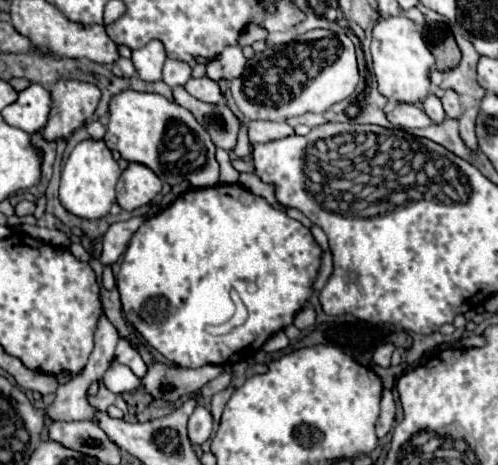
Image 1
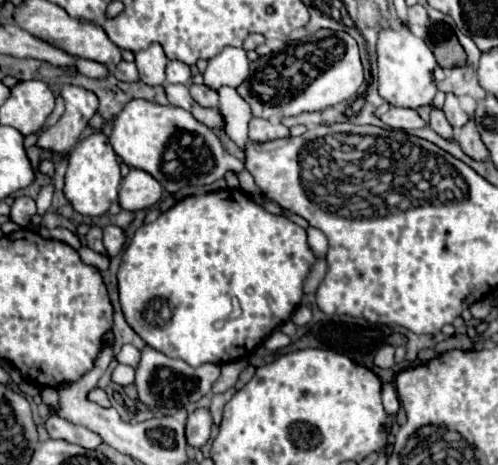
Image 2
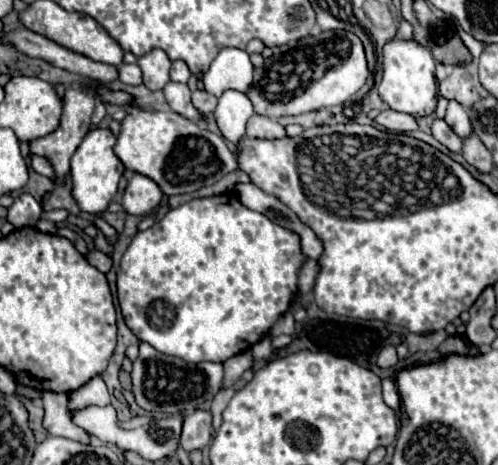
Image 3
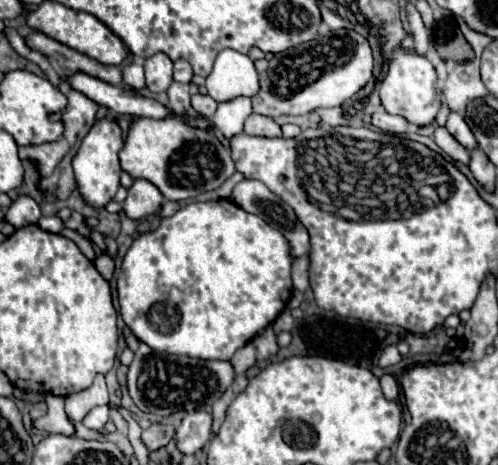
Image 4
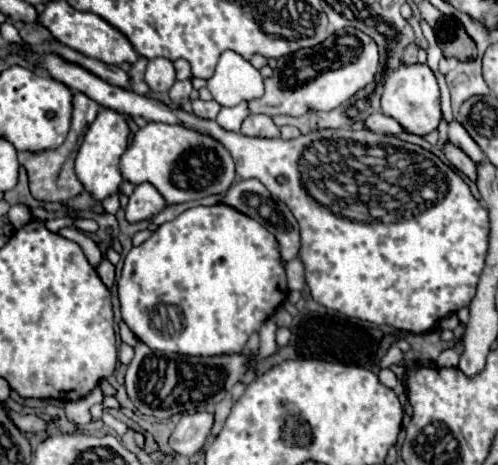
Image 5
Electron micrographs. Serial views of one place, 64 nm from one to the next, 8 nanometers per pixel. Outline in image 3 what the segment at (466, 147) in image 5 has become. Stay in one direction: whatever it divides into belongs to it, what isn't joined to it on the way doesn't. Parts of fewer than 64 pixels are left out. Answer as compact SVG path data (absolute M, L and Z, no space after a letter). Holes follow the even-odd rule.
M450 102L448 104L448 110L446 110L446 124L464 140L464 136L468 136L468 132L472 132L472 126L470 126L470 120L468 120L468 114L466 110L458 104L458 102Z

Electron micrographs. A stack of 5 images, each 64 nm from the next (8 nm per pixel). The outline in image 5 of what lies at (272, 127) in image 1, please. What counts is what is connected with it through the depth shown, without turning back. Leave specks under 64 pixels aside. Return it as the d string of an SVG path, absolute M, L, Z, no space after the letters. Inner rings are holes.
M250 114L242 122L240 132L244 136L258 136L258 138L278 138L280 136L278 126L272 122L270 116L264 116L264 114Z

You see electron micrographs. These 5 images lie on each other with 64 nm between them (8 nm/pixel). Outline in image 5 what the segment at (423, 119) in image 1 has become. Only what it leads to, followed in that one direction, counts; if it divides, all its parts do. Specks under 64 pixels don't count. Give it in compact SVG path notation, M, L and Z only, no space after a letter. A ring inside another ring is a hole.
M370 114L370 116L366 116L364 118L364 126L370 132L392 134L392 136L398 136L402 132L402 126L396 120L392 120L390 116L384 116L384 114Z

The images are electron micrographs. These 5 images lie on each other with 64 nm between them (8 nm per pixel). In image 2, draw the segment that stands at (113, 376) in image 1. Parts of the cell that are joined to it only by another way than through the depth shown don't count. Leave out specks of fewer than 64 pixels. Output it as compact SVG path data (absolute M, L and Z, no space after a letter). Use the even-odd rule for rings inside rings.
M118 364L114 374L112 374L112 380L120 386L126 386L126 384L132 384L134 382L134 368L128 366L128 364Z

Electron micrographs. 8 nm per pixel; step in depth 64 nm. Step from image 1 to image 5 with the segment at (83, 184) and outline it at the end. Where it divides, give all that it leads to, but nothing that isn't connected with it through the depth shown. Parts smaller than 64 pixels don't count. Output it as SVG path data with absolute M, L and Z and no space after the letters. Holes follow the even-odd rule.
M102 108L96 120L90 124L88 132L84 134L84 142L76 156L78 180L84 184L84 190L90 192L96 200L104 200L106 196L114 194L122 184L120 156L126 152L128 144L130 144L130 126L126 116L112 108Z

